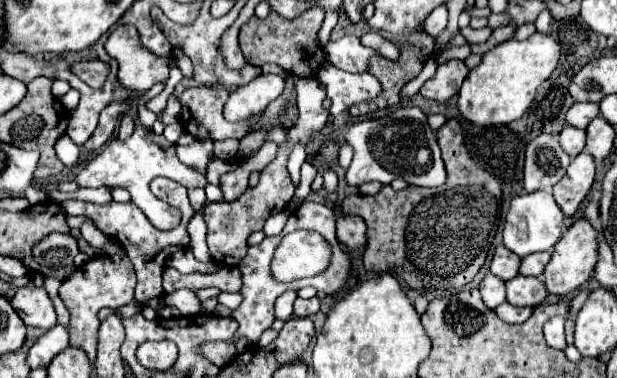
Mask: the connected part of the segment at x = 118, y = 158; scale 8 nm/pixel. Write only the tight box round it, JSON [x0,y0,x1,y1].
[76,126,208,230]

